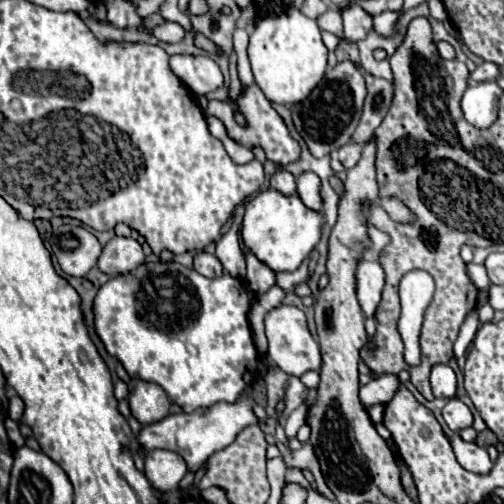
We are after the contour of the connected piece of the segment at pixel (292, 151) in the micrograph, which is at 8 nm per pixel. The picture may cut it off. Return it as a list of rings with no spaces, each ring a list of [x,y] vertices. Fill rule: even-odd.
[[[250,84],[250,86],[242,88],[236,100],[228,98],[228,100],[212,100],[212,102],[208,102],[208,112],[212,116],[216,116],[218,120],[222,120],[222,124],[226,126],[228,136],[234,142],[238,142],[238,144],[242,144],[242,146],[246,146],[250,150],[254,146],[262,148],[266,152],[266,158],[272,164],[286,166],[290,162],[300,160],[300,144],[290,136],[288,126],[284,124],[282,116],[272,108],[272,104],[266,100],[266,96],[262,94],[262,90],[256,84]],[[236,112],[240,112],[246,118],[246,126],[242,126],[242,124],[236,122],[236,118],[234,118]]]

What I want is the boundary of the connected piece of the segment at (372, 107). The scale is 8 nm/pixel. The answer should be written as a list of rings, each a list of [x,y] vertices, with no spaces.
[[[364,72],[364,78],[366,78],[366,86],[368,86],[368,96],[364,102],[362,120],[360,120],[350,142],[364,142],[366,144],[372,138],[374,130],[382,124],[382,120],[390,108],[390,102],[394,96],[394,86],[382,78],[368,74],[368,72]]]

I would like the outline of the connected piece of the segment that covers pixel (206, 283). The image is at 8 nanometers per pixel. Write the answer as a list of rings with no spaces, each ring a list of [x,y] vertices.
[[[178,262],[144,264],[138,274],[110,278],[94,296],[94,330],[106,352],[120,360],[130,378],[154,382],[164,388],[168,398],[184,412],[214,406],[216,402],[238,402],[240,394],[256,380],[258,350],[248,326],[248,308],[254,296],[246,282],[224,274],[222,278],[206,278]]]

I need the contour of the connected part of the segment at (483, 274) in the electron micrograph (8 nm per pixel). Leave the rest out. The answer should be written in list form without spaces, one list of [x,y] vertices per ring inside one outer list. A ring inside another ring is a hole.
[[[468,264],[468,276],[470,276],[470,280],[476,284],[476,288],[478,290],[484,290],[484,288],[488,288],[490,286],[490,282],[488,282],[488,272],[484,270],[484,264]]]

